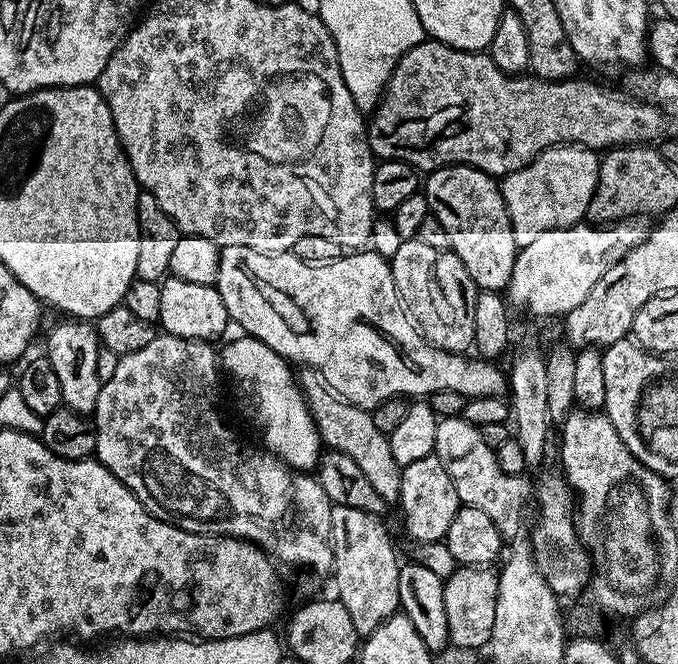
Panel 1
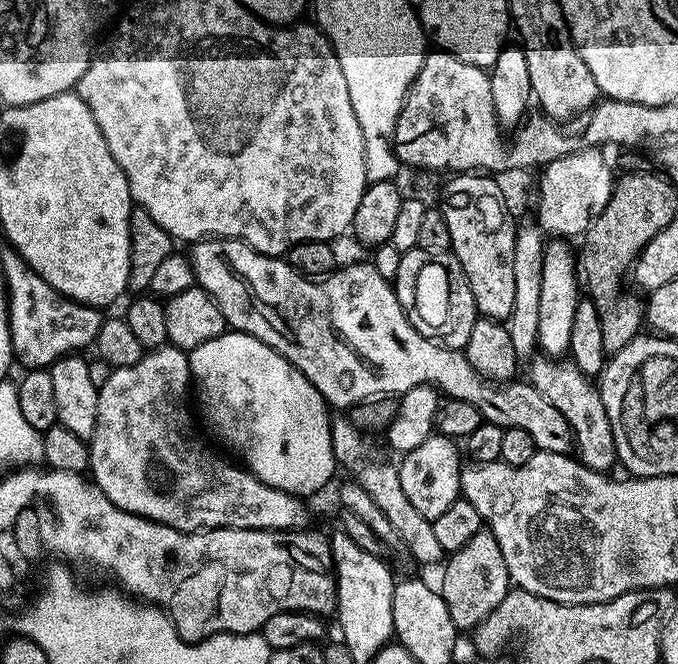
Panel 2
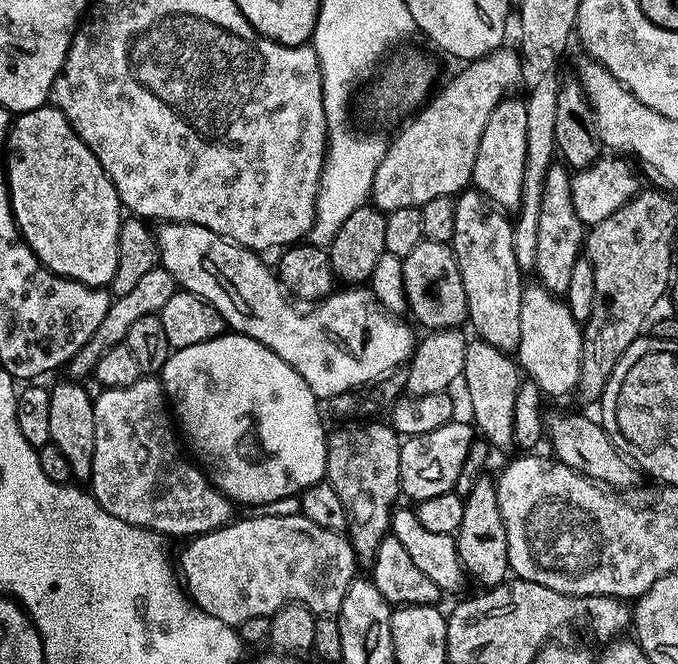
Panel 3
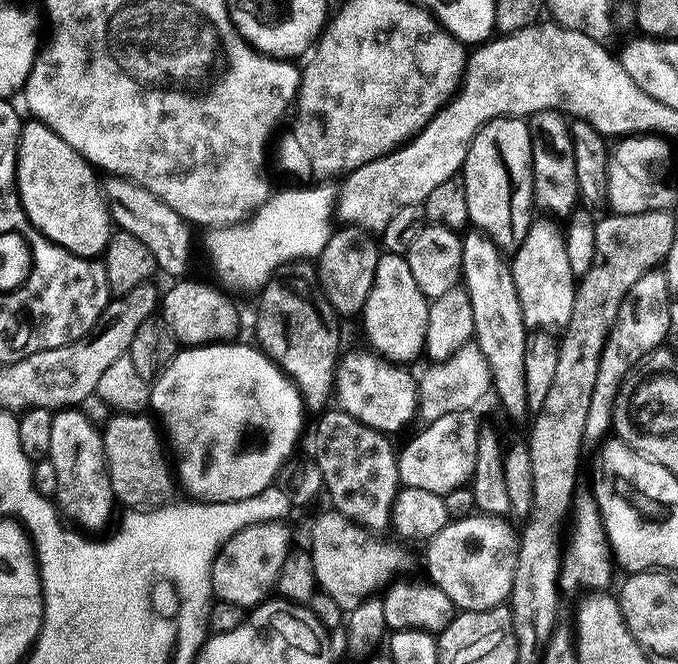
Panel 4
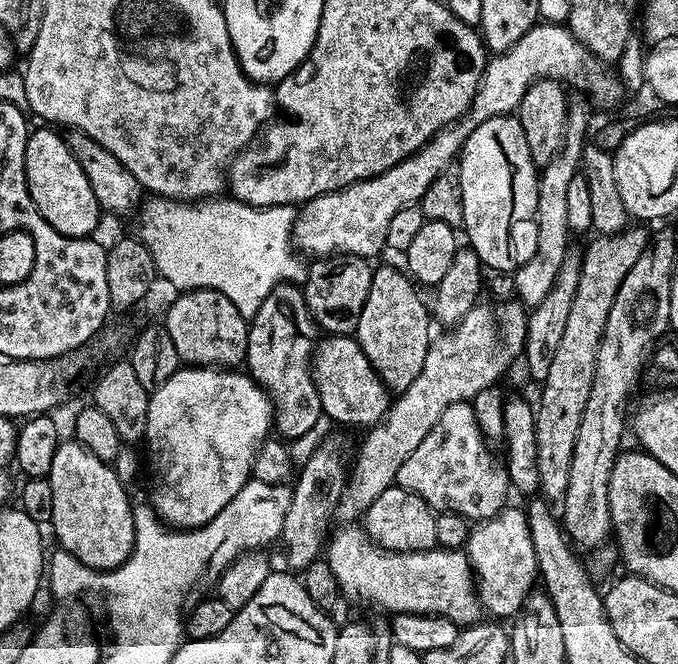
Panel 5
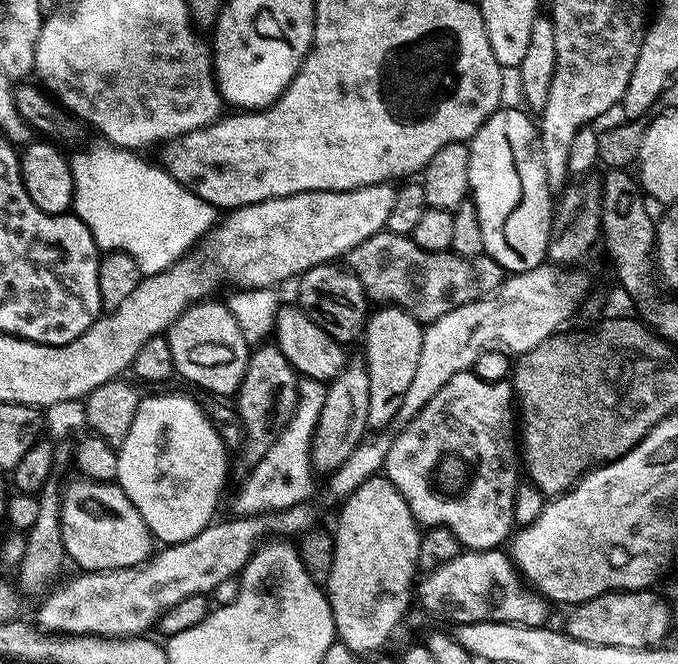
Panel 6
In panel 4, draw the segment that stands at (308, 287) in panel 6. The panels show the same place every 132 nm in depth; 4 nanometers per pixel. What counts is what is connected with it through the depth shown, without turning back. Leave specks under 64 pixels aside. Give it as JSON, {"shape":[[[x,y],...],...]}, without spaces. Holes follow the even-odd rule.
{"shape":[[[340,226],[333,231],[315,264],[317,263],[316,272],[320,275],[320,288],[324,291],[329,306],[338,315],[363,313],[366,298],[370,298],[370,290],[374,287],[374,274],[381,254],[373,233],[363,228]]]}

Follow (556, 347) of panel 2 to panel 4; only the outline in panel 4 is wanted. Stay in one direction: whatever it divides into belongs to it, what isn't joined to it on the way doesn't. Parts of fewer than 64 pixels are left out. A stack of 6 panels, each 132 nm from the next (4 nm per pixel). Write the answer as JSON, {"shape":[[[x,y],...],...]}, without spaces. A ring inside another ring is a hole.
{"shape":[[[555,110],[534,112],[528,120],[528,133],[532,147],[532,199],[535,207],[563,218],[571,217],[580,191],[574,174],[574,146],[569,121]]]}

